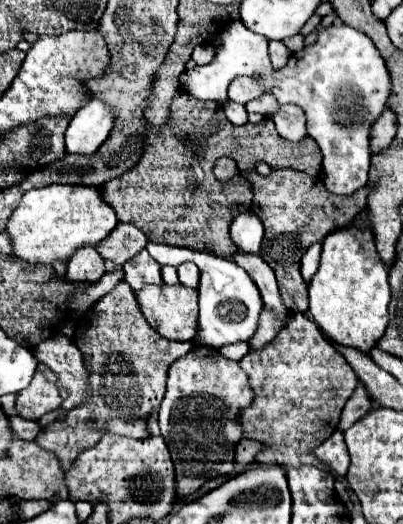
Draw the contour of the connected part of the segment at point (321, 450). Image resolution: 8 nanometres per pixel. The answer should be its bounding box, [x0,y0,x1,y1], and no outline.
[314,429,350,475]

